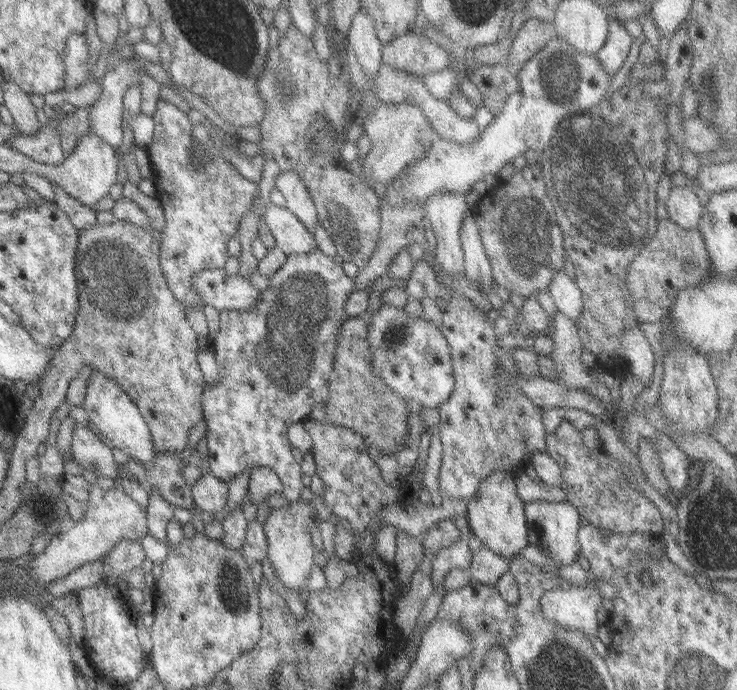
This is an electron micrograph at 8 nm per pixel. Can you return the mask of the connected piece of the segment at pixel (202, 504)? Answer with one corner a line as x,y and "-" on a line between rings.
210,472
198,478
190,489
195,506
208,514
224,510
228,502
228,483

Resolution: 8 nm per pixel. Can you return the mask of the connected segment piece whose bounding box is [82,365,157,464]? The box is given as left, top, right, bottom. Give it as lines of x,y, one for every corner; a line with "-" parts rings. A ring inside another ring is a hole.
96,366
93,375
90,376
91,382
87,384
87,393
82,406
87,410
89,420
98,428
98,432
112,444
113,450
126,453
129,458
140,464
151,464
157,451
154,450
152,435
142,413
131,397
114,380
96,369

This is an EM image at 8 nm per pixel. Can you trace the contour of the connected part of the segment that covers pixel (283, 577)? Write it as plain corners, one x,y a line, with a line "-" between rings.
302,499
291,502
290,505
274,508
264,522
263,529
267,538
267,557
271,568
278,574
284,589
297,590
307,584
307,580
314,568
314,555
317,550
312,545
312,530
318,527
316,518
319,515
311,503

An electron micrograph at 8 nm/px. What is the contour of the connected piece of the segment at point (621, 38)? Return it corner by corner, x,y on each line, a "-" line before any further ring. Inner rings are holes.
611,17
609,31
604,46
597,52
596,58
609,75
615,75
622,68
633,37
624,28
624,24

